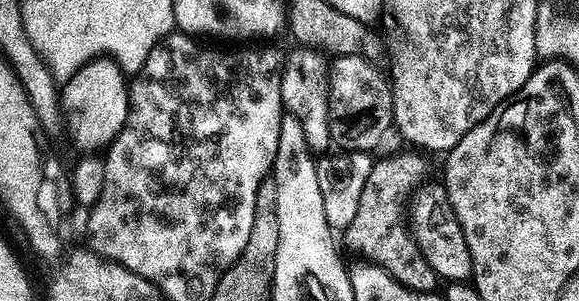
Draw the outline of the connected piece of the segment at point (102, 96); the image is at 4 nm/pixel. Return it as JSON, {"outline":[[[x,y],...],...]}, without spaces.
{"outline":[[[108,55],[88,61],[69,81],[60,86],[63,125],[81,151],[101,151],[113,144],[129,114],[129,81],[127,75]]]}

